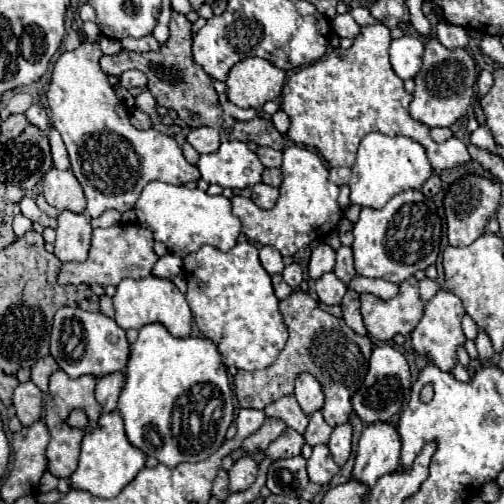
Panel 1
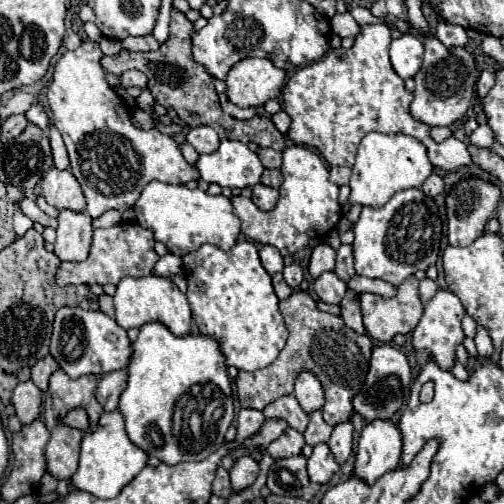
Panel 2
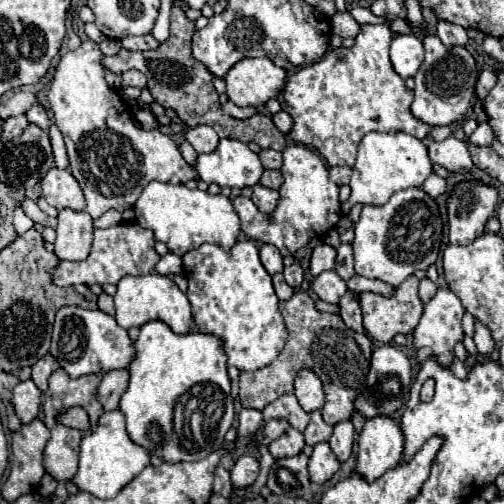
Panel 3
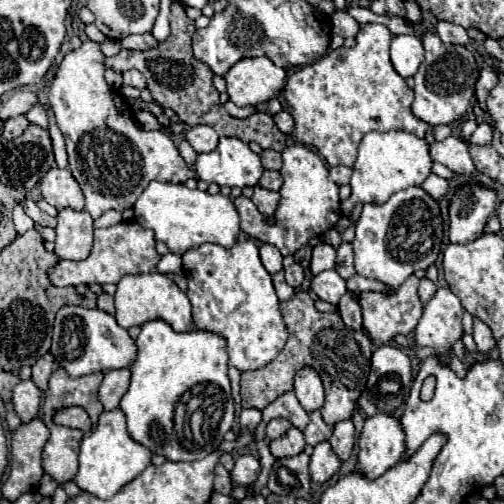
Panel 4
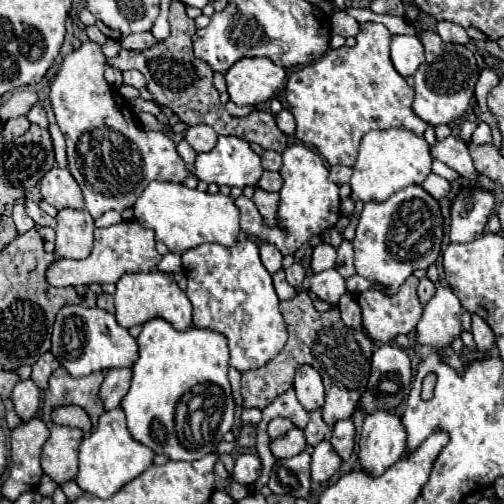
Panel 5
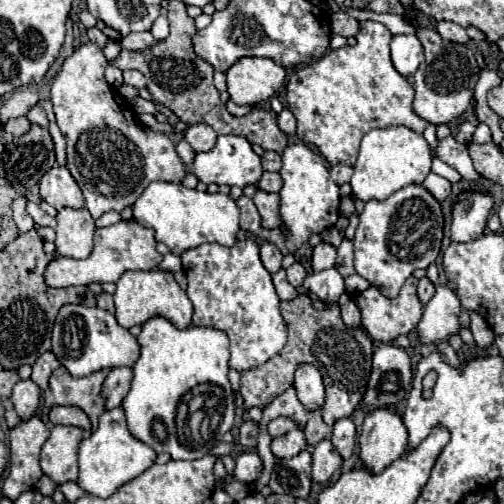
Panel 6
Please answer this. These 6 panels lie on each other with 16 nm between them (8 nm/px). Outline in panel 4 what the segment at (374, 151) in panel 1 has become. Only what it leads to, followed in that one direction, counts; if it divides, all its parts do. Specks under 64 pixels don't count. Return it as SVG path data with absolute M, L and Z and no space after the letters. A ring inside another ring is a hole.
M404 130L390 132L368 132L360 146L354 164L354 174L350 180L350 202L362 204L384 204L394 192L408 186L420 186L432 172L432 160L428 154L428 144Z

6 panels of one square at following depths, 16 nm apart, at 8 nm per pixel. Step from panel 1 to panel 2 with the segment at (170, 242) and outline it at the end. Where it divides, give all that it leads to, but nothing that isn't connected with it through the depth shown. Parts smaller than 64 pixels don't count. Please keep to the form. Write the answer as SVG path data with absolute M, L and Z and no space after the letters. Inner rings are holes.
M150 182L142 190L134 212L136 222L142 228L150 228L154 232L154 240L166 244L166 248L176 256L186 256L188 252L198 250L202 244L212 244L228 252L240 234L240 220L232 212L232 202L222 194L210 196L198 188L190 190L186 186Z

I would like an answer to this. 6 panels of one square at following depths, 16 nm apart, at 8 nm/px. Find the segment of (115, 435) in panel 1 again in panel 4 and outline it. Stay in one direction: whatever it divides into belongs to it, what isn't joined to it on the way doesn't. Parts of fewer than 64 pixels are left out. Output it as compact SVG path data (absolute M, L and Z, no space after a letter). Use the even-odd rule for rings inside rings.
M120 408L104 412L100 416L98 428L82 438L80 444L80 468L78 474L74 476L74 482L78 484L80 490L90 492L98 498L112 498L124 484L134 480L148 464L150 464L152 452L144 448L142 444L136 444L126 430L126 420L124 412Z

